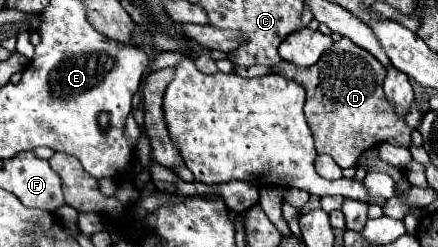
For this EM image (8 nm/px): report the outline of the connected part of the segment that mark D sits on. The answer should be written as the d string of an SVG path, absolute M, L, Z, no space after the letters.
M342 37L336 41L316 65L302 69L290 61L280 61L276 67L270 67L270 71L292 79L306 89L304 113L314 135L314 147L318 153L330 155L342 169L354 167L358 155L364 149L380 143L410 147L412 129L384 97L384 65L374 55L366 53L366 49L354 45L350 39Z

